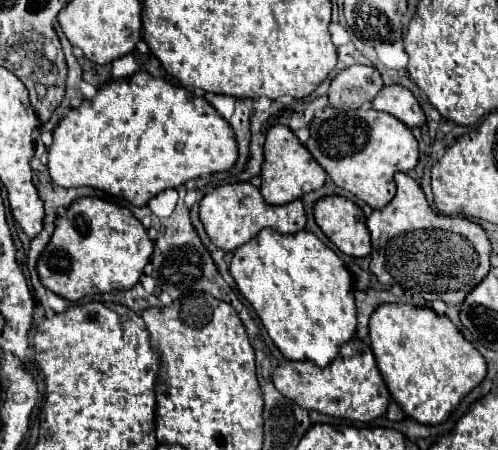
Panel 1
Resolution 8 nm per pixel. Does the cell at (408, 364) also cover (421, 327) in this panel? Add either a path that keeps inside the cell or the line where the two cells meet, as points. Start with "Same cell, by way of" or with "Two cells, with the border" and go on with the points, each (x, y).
Same cell, by way of (410, 344)

